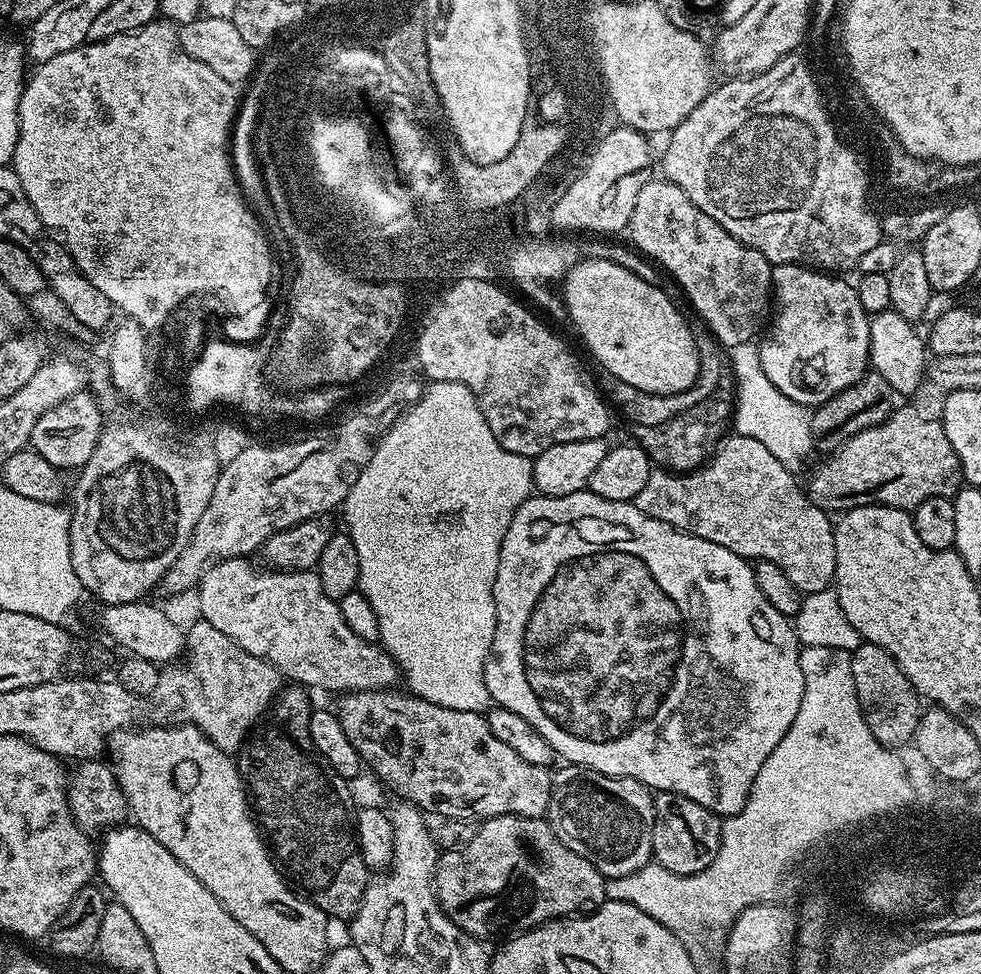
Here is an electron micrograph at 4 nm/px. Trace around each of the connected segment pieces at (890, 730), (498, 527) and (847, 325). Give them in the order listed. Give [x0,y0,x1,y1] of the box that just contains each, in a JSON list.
[[852,642,922,750],[342,380,533,713],[759,264,870,406]]

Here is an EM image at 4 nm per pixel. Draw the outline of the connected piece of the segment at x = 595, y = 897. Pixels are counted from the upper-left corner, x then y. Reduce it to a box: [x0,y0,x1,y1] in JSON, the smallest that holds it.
[434,816,606,942]

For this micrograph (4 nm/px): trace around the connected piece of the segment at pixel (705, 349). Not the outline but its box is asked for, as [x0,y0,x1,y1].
[596,312,724,427]

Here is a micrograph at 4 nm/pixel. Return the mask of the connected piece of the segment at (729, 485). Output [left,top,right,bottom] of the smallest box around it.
[635,435,836,593]

